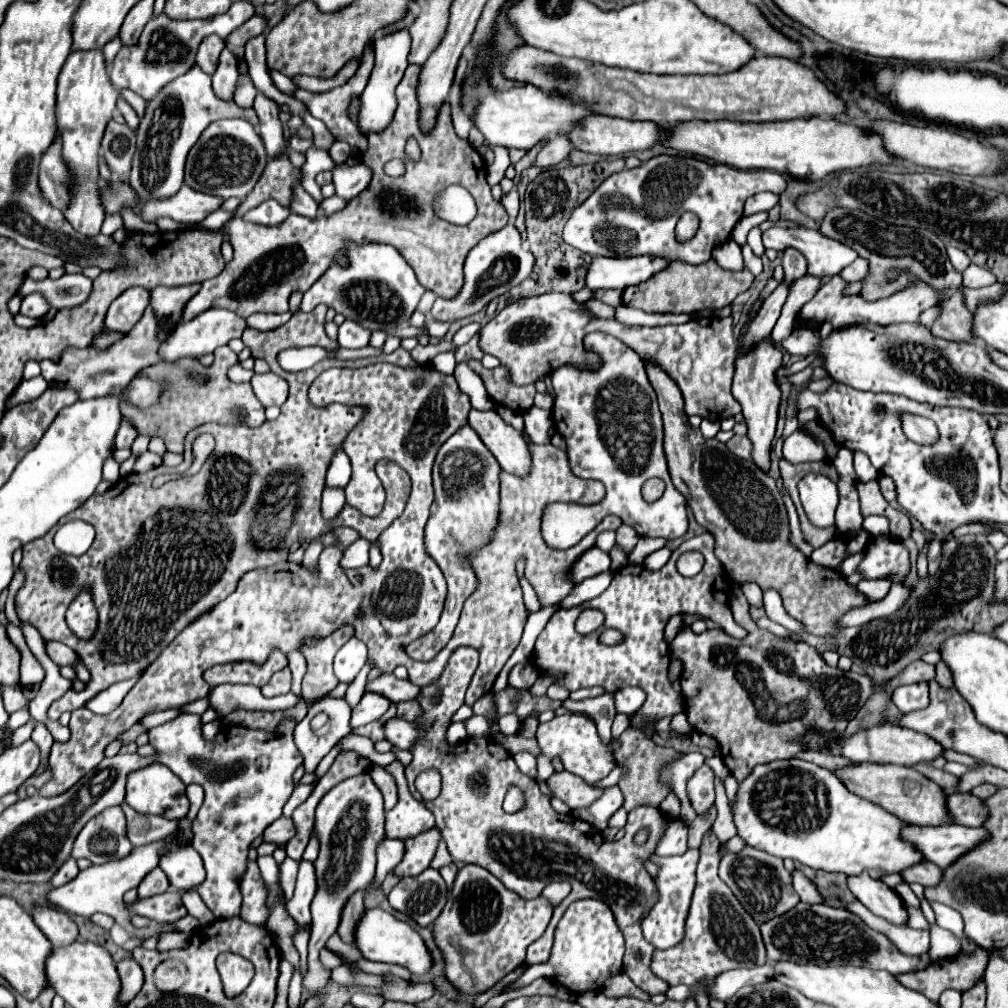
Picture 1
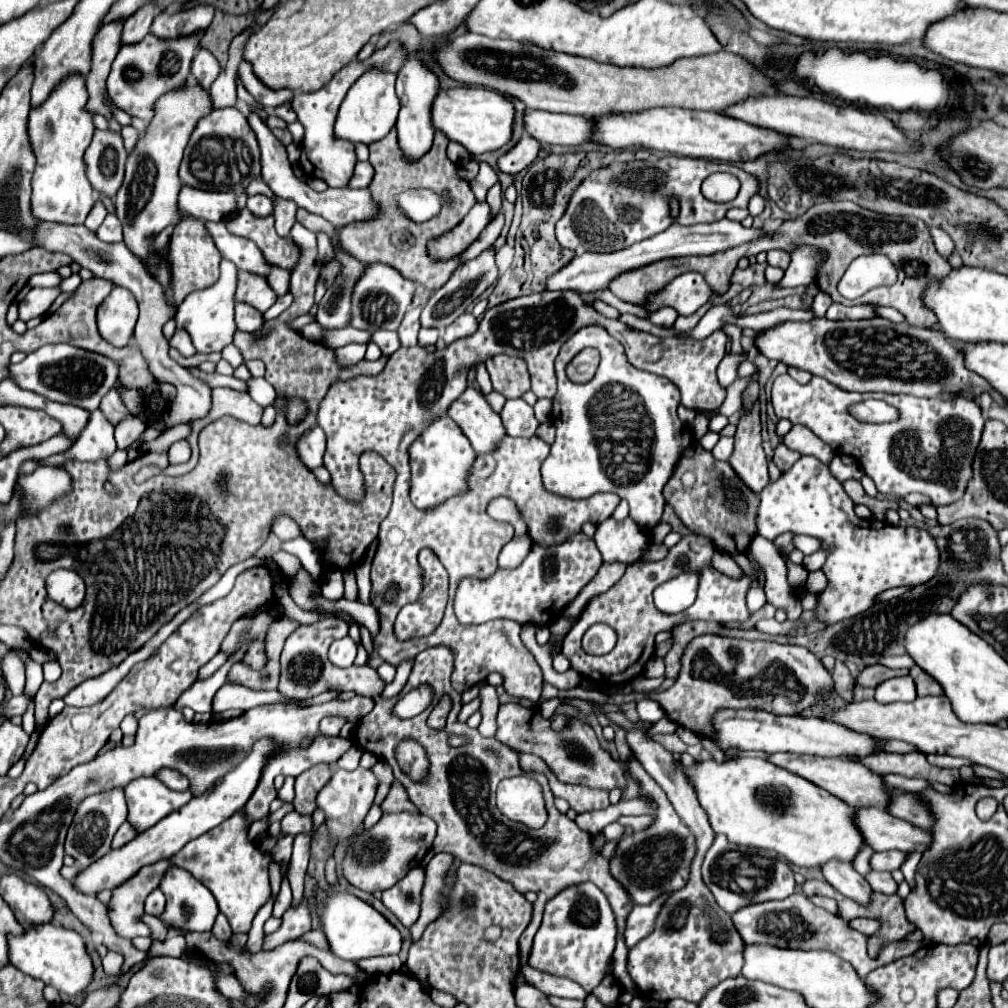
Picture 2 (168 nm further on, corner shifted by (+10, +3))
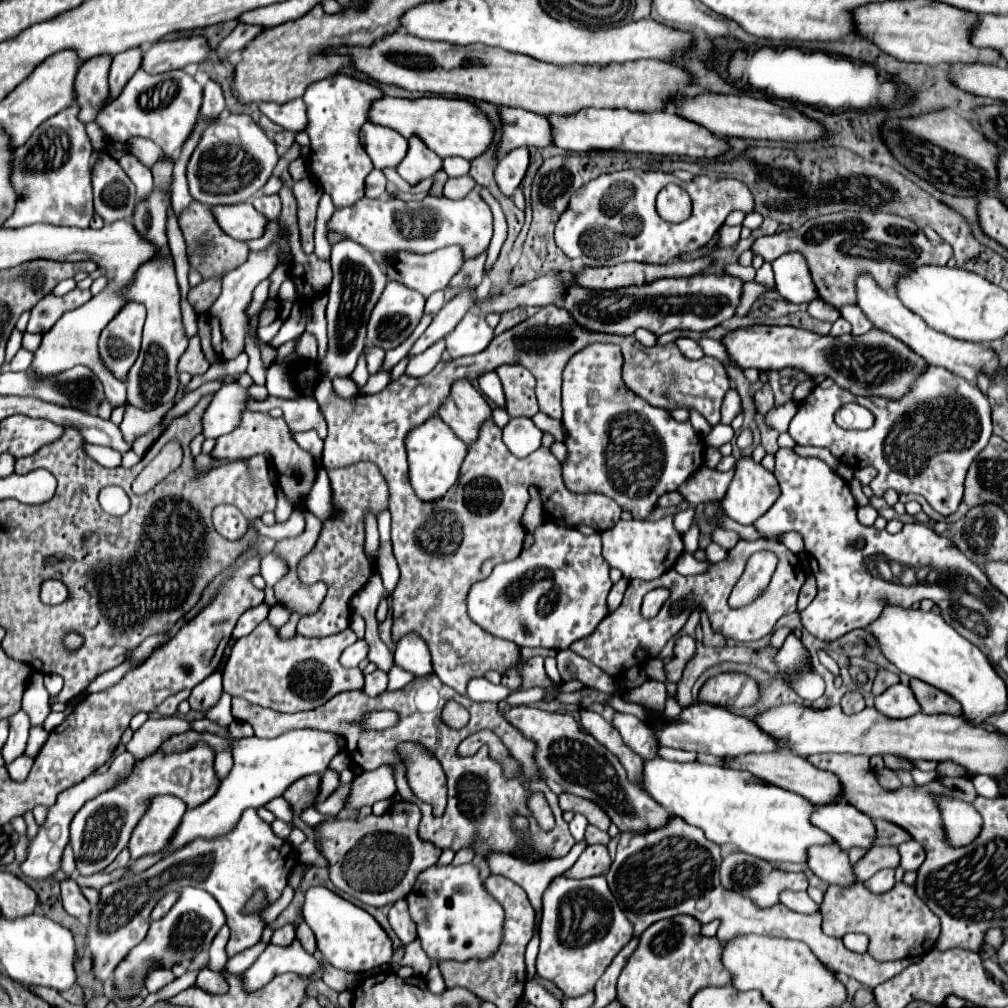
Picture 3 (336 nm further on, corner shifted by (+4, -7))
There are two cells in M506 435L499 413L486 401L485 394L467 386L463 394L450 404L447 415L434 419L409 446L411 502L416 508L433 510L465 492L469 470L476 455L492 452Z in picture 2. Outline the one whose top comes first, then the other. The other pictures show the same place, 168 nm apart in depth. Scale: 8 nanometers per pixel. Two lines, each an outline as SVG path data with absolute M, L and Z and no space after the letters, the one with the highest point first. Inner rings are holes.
M467 386L463 394L454 399L447 416L459 426L477 454L492 452L507 435L499 413L486 401L485 394L472 386Z
M447 415L434 419L409 446L410 499L416 508L433 510L445 501L466 491L470 467L476 459L466 436Z

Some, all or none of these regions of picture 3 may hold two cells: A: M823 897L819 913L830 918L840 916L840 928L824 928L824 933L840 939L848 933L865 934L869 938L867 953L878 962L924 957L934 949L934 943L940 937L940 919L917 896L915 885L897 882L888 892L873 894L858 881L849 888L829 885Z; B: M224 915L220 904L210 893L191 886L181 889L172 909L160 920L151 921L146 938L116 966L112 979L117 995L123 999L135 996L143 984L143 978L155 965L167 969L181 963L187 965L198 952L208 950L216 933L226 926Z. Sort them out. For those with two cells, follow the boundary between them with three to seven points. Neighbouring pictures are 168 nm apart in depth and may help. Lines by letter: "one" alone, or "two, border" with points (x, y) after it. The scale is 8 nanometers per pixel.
A: one
B: one

